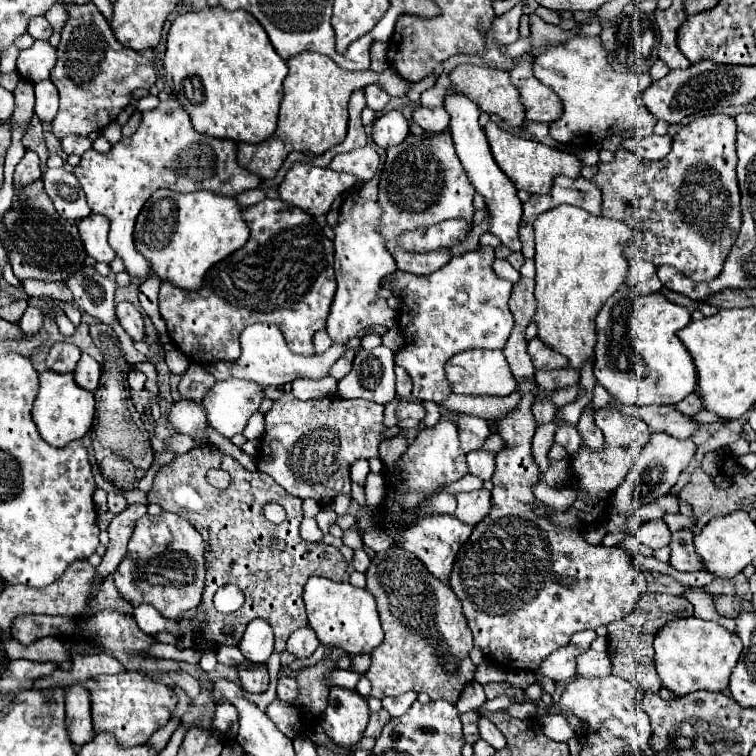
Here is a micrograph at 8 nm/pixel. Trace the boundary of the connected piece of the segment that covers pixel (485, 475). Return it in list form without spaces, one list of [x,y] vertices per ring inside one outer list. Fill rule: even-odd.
[[[474,450],[474,452],[466,454],[466,460],[468,460],[468,468],[474,476],[478,476],[482,480],[492,478],[492,474],[494,474],[494,454],[488,454],[484,450]]]

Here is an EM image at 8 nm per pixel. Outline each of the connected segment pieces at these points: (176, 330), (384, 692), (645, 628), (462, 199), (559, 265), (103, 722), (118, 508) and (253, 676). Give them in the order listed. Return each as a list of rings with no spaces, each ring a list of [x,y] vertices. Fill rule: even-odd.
[[[266,198],[254,206],[244,208],[244,220],[250,228],[250,240],[214,264],[198,290],[184,290],[170,282],[162,282],[160,286],[160,316],[166,322],[166,330],[170,340],[176,344],[180,352],[184,352],[196,364],[214,364],[218,360],[236,360],[240,356],[240,332],[254,322],[272,322],[284,334],[288,348],[296,354],[314,352],[312,336],[316,330],[326,328],[326,318],[336,294],[334,280],[334,244],[326,238],[322,226],[314,220],[314,216],[306,214],[284,200]]]
[[[392,544],[384,552],[376,552],[372,558],[370,568],[366,570],[366,590],[374,594],[378,604],[380,622],[384,628],[384,642],[372,652],[372,664],[366,672],[366,678],[372,682],[370,696],[384,698],[384,696],[400,696],[406,690],[426,692],[432,700],[448,700],[456,704],[464,686],[472,682],[476,666],[470,660],[468,652],[472,650],[472,632],[466,626],[466,618],[462,614],[462,604],[452,592],[448,584],[430,576],[426,566],[408,550]]]
[[[644,592],[636,604],[636,608],[622,620],[608,624],[608,656],[612,660],[612,674],[626,678],[628,682],[634,682],[636,688],[642,688],[644,692],[658,692],[662,688],[662,682],[656,674],[656,666],[653,661],[653,642],[658,628],[670,620],[680,616],[690,616],[692,604],[682,596],[670,596],[660,592]],[[680,604],[680,606],[676,606]],[[678,608],[688,608],[686,612]]]
[[[448,130],[424,140],[416,140],[414,136],[410,136],[402,144],[388,148],[388,158],[384,166],[386,168],[382,170],[378,192],[378,204],[382,208],[378,232],[386,240],[386,248],[396,260],[398,270],[428,276],[430,272],[436,272],[450,262],[450,250],[440,248],[428,254],[408,254],[396,244],[398,234],[452,218],[462,218],[470,222],[474,218],[474,188],[468,182],[468,176],[454,152],[452,136]]]
[[[558,206],[548,212],[542,212],[534,220],[536,232],[536,314],[534,322],[538,324],[538,336],[552,346],[556,352],[564,354],[570,360],[572,368],[582,368],[584,360],[594,356],[596,344],[596,326],[594,318],[602,304],[626,282],[628,278],[628,258],[622,254],[626,244],[634,238],[634,230],[616,218],[594,216],[576,206]]]
[[[120,672],[112,676],[96,676],[84,682],[90,688],[92,722],[96,732],[112,732],[122,748],[146,744],[150,736],[162,728],[172,716],[178,696],[162,682],[152,680],[142,672]]]
[[[108,492],[108,510],[112,512],[112,514],[118,514],[118,512],[122,512],[124,508],[126,508],[126,498],[122,496],[122,494],[118,494],[118,492]]]
[[[266,662],[256,664],[254,668],[248,668],[244,664],[238,666],[238,676],[242,682],[242,688],[246,688],[246,692],[264,692],[270,684],[270,676],[268,676],[268,666]]]

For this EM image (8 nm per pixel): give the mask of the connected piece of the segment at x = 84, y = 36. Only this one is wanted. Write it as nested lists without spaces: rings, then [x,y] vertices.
[[[92,3],[86,4],[68,4],[66,6],[68,12],[68,22],[62,30],[62,40],[58,46],[58,62],[56,68],[50,76],[50,80],[54,82],[54,86],[60,92],[60,110],[56,114],[56,118],[52,120],[52,134],[56,138],[64,138],[68,134],[80,134],[80,136],[88,136],[94,130],[102,130],[104,126],[108,126],[110,122],[116,120],[116,116],[130,104],[132,92],[138,88],[152,88],[156,84],[156,70],[154,64],[144,58],[142,54],[124,48],[112,34],[112,30],[106,24],[106,18],[100,14],[99,10]]]

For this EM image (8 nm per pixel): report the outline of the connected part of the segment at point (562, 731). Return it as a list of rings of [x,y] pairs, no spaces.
[[[546,714],[542,718],[542,730],[544,734],[554,742],[568,742],[570,738],[576,738],[578,734],[572,730],[568,720],[558,714]]]

